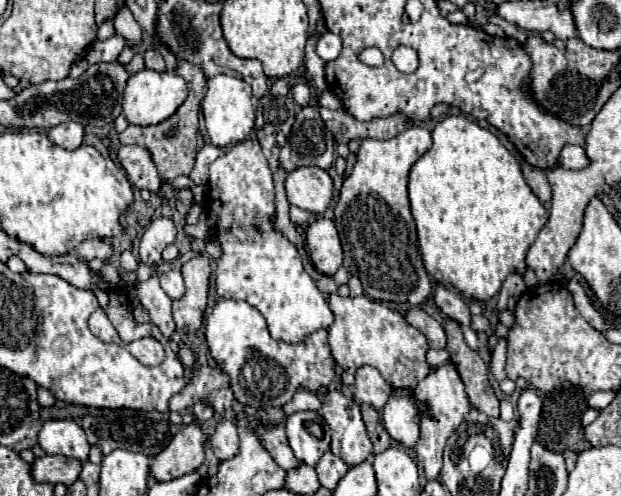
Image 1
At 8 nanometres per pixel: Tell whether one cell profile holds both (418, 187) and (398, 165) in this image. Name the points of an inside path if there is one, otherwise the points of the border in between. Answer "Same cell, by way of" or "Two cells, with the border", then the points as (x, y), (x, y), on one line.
Two cells, with the border (431, 132), (432, 147), (412, 166), (408, 182), (411, 213), (417, 228), (417, 239), (422, 260), (426, 267)

